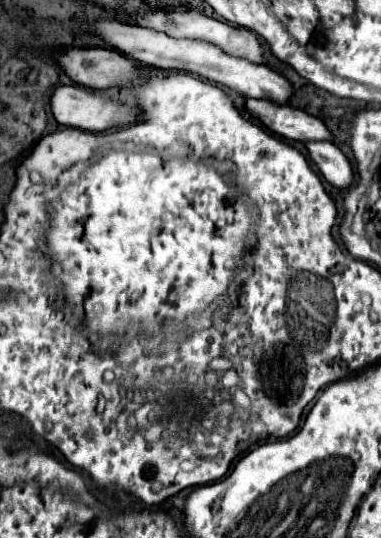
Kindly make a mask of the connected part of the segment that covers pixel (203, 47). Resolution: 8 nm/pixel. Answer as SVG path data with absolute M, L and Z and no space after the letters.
M96 22L94 24L94 32L98 36L102 36L114 50L134 58L134 60L142 60L148 66L154 68L162 68L162 70L180 70L180 72L192 72L198 74L206 80L218 82L218 84L226 84L232 90L242 92L244 96L250 98L266 98L278 104L286 104L290 94L292 94L292 86L290 82L272 72L270 68L262 66L262 64L254 64L246 58L238 58L238 56L230 56L226 54L222 48L218 48L216 44L204 42L204 40L190 40L190 38L172 38L166 36L164 32L154 32L152 28L142 28L136 24L126 24L126 22Z

